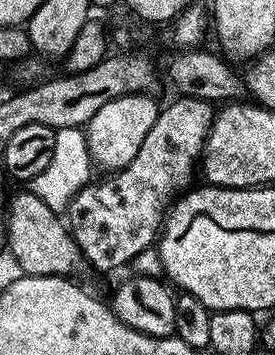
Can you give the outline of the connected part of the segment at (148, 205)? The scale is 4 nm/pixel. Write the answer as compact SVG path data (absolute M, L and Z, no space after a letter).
M191 96L175 99L174 103L169 103L166 107L164 104L158 110L155 125L151 125L147 137L143 137L143 145L139 145L139 153L135 153L135 161L131 161L131 165L127 165L122 171L106 174L101 177L105 179L98 183L97 180L90 181L71 201L67 212L67 226L90 268L93 266L97 271L113 271L124 263L125 266L132 264L136 255L154 246L175 196L190 186L189 171L198 170L199 160L205 154L205 138L213 124L215 107L214 104Z

